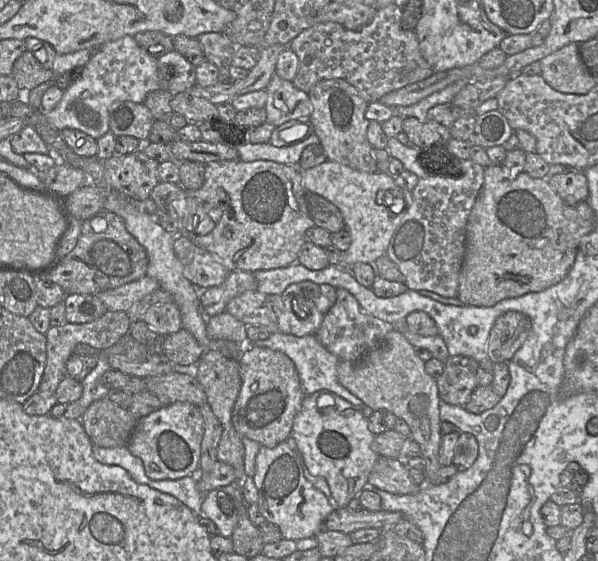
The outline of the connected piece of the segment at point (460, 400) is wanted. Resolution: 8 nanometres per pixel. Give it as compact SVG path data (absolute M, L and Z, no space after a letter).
M462 355L449 356L442 375L436 379L440 399L451 405L465 406L478 387L479 362Z

